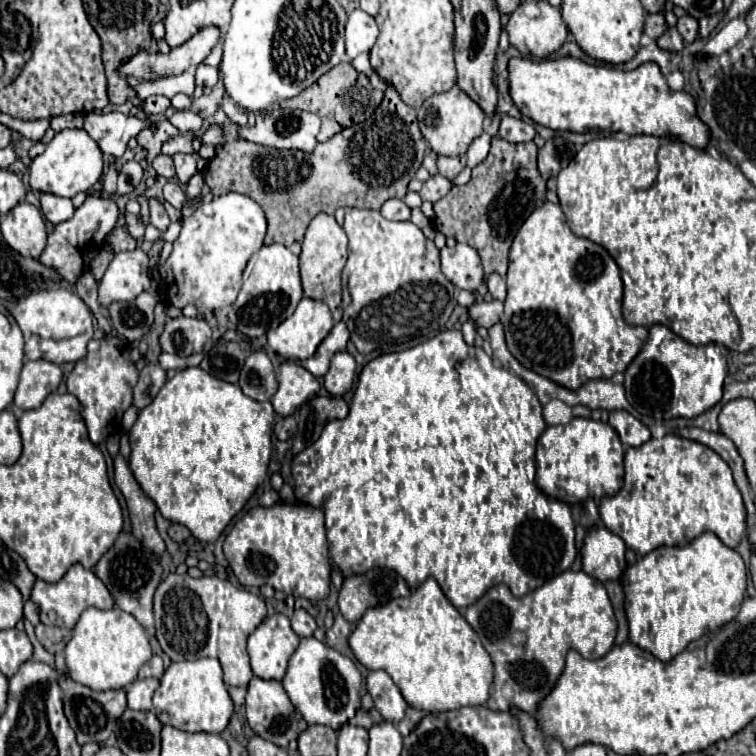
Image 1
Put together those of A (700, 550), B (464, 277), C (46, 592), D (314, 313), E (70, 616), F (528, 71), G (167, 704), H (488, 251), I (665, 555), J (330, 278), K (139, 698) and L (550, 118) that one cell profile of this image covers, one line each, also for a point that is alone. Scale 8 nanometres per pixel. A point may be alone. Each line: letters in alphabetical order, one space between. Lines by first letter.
A I
B
C E
D
F L
G
H
J
K

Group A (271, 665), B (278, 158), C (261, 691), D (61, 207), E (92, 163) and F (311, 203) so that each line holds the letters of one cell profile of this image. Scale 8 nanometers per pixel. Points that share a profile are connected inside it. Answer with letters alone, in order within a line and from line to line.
A
B F
C
D
E

